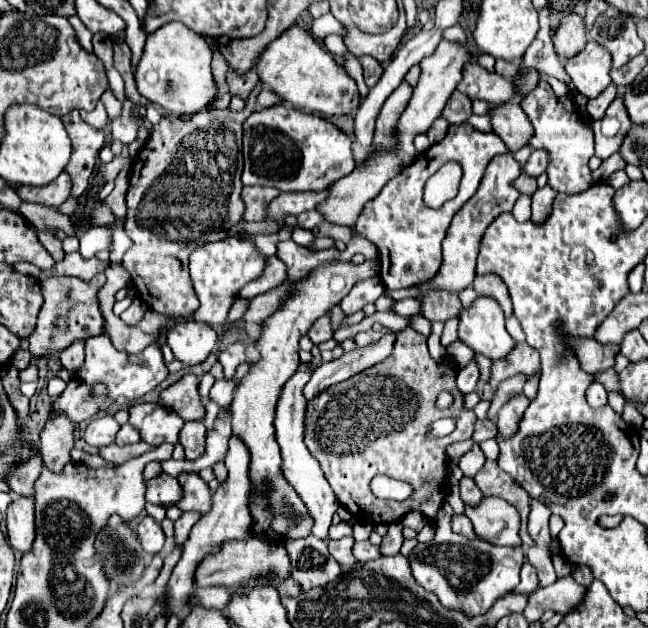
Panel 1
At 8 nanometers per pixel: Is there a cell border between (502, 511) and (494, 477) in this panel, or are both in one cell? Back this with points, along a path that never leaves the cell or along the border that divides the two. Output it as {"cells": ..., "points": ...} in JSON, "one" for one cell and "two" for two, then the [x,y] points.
{"cells":"two","points":[[485,497],[495,496],[502,498],[502,500],[516,507],[521,518],[519,535],[522,546]]}

